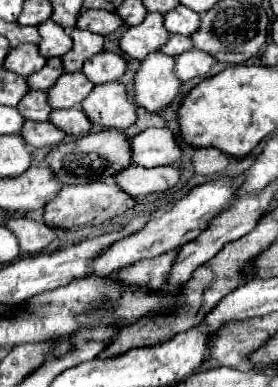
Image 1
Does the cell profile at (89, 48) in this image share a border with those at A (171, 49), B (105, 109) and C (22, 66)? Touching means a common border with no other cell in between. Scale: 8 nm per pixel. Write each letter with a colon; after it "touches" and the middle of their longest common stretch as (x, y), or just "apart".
A: apart
B: apart
C: apart

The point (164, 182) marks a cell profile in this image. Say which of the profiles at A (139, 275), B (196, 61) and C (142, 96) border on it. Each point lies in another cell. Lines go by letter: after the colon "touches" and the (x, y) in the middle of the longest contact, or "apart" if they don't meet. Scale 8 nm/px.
A: apart
B: apart
C: apart

